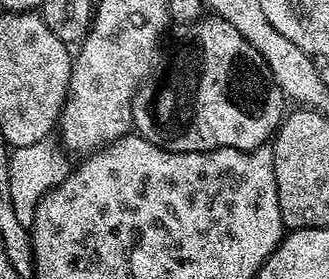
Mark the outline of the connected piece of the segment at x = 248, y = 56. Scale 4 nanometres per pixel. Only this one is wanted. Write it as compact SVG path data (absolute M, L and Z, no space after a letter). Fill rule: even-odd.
M201 18L177 29L179 32L175 34L170 53L166 56L166 73L159 80L151 79L143 84L134 96L132 128L148 142L173 152L211 152L217 148L250 152L253 148L263 147L278 131L288 100L270 77L268 66L264 58L260 58L256 46L249 44L232 22L209 19Z

